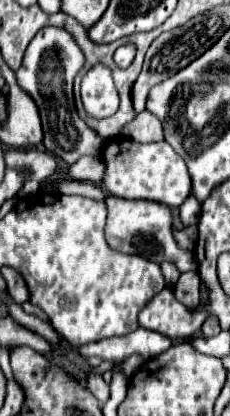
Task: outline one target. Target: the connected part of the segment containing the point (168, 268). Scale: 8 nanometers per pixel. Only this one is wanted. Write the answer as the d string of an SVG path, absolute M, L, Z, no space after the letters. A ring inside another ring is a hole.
M162 262L162 264L160 264L160 268L162 268L162 274L164 274L164 278L166 278L166 286L168 286L168 288L172 288L172 286L176 284L176 280L178 280L180 272L178 272L178 270L176 270L176 266L174 266L174 264L170 264L170 262Z

